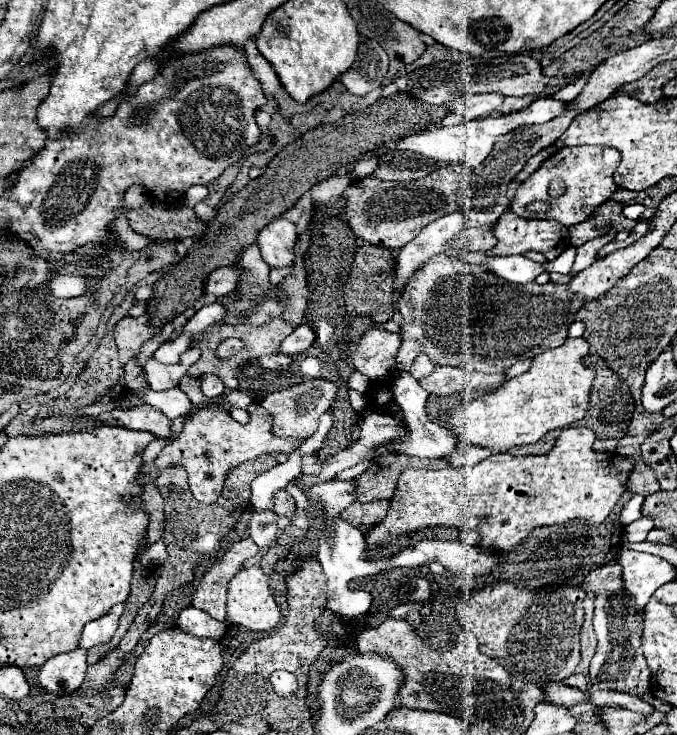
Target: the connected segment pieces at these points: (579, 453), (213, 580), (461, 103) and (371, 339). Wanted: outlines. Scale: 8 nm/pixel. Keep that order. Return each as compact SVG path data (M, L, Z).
M587 427L563 428L555 446L543 456L511 456L503 452L473 468L407 468L397 480L387 518L365 536L367 548L375 550L421 528L467 526L481 532L481 548L509 550L535 528L565 524L565 518L585 518L587 524L601 524L627 490L631 466L629 458L595 452L595 438Z
M251 538L235 542L221 558L217 558L209 570L203 574L201 584L193 594L193 606L207 612L213 620L227 622L225 598L227 598L227 584L239 572L239 568L257 554L257 544Z
M499 92L493 94L475 94L475 96L459 96L453 100L453 114L463 116L465 120L469 118L479 118L479 116L489 116L493 114L503 102L503 96Z
M373 326L355 342L347 344L347 364L369 376L371 380L385 378L389 372L395 370L395 356L399 344L399 334L391 334L381 326Z

